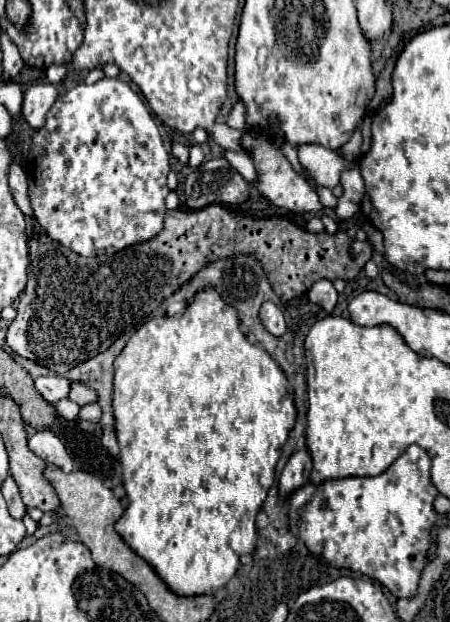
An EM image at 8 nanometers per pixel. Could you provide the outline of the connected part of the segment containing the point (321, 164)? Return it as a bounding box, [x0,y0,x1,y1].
[299,145,359,187]

